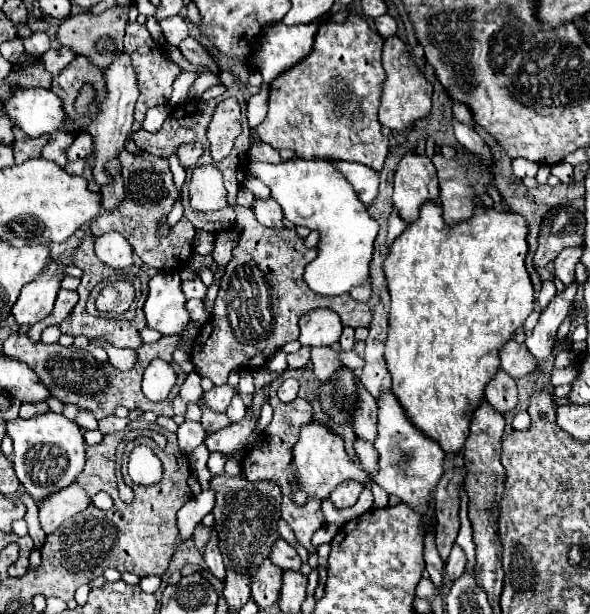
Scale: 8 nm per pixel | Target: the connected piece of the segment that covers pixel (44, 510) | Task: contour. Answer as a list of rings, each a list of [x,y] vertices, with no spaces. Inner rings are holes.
[[[78,484],[68,486],[66,490],[62,490],[58,494],[52,494],[40,506],[42,530],[46,534],[52,534],[64,520],[86,510],[86,504],[90,504],[90,498]]]

